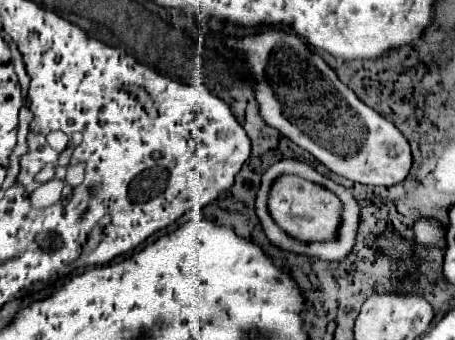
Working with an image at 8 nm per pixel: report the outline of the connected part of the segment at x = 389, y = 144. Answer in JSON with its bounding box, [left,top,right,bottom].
[225,29,413,185]

